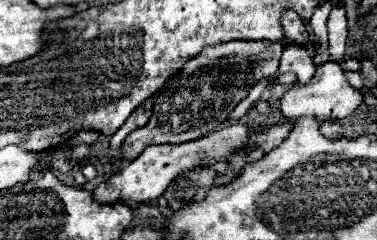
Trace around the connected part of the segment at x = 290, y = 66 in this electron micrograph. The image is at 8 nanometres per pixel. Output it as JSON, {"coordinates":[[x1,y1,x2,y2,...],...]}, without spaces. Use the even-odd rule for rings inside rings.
{"coordinates":[[284,42,284,52,282,52,282,60,280,66,276,70,276,74,272,76,272,80,276,80,278,76,286,74,286,72,294,72,298,74,298,82,308,82,312,80,316,66,312,62,310,50,302,50,300,44,294,42]]}

